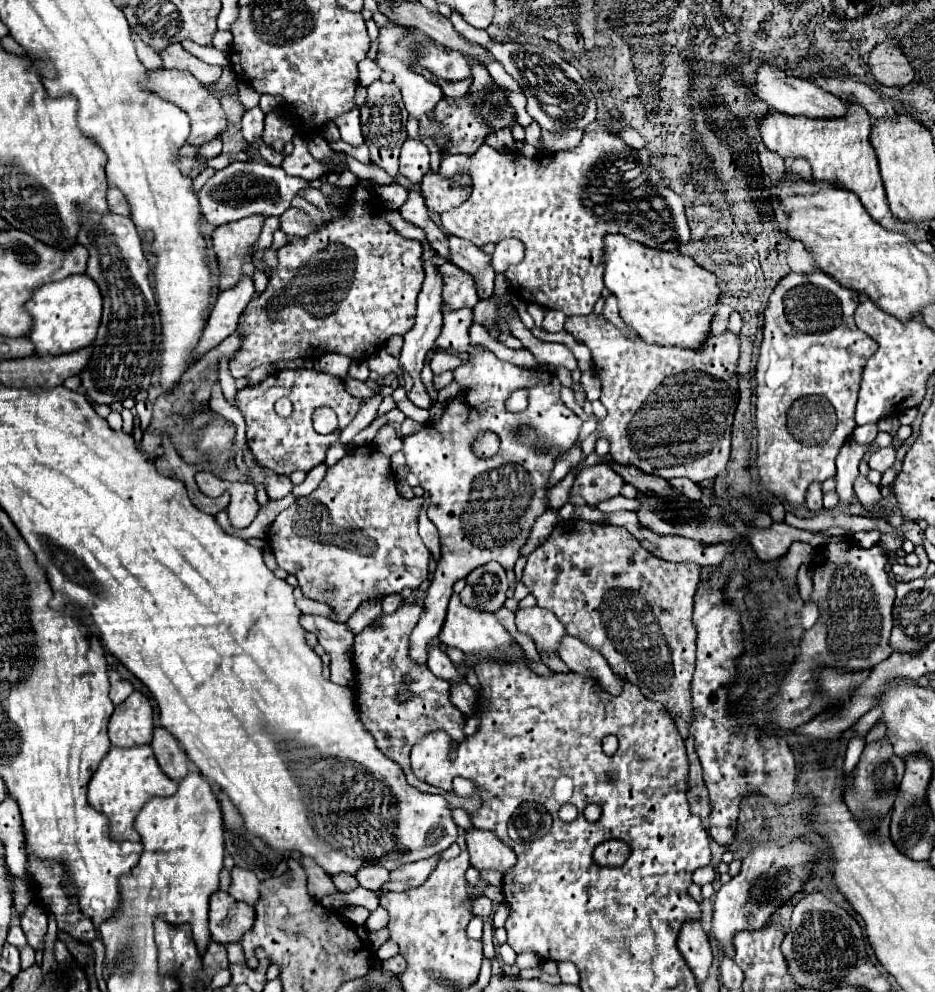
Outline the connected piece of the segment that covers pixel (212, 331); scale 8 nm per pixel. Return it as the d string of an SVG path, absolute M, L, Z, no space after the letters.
M245 275L237 281L237 285L217 295L213 311L209 315L209 323L203 331L203 337L195 353L201 353L201 355L207 353L209 349L217 347L225 337L229 337L235 331L241 317L241 309L247 307L247 303L253 297L253 291L255 291L253 279Z

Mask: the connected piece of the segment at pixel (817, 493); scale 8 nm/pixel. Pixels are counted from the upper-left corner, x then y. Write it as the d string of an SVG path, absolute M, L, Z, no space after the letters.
M809 485L807 489L807 509L813 513L813 515L819 515L823 511L823 493L821 493L821 485Z

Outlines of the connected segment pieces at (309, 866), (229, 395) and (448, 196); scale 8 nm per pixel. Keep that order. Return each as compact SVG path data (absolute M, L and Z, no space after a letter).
M303 857L303 867L305 867L307 879L309 879L307 889L309 889L309 895L313 899L321 901L325 895L331 895L331 897L333 895L341 895L341 891L333 885L331 877L317 863L313 863L309 857Z
M221 357L219 361L219 383L222 388L222 392L226 400L235 405L235 379L231 376L228 369L229 359L227 357Z
M427 173L421 183L421 193L425 197L425 205L435 211L443 213L449 211L457 205L461 205L469 193L471 193L471 183L467 183L467 175L455 175L451 179L443 179L439 173Z

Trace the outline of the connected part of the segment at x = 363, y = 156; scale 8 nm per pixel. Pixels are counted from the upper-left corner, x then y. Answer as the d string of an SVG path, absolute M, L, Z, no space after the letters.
M347 145L347 153L349 153L351 157L355 157L357 161L365 163L365 165L371 163L371 157L369 157L369 151L367 151L365 145L359 145L359 147L351 147L351 145Z

